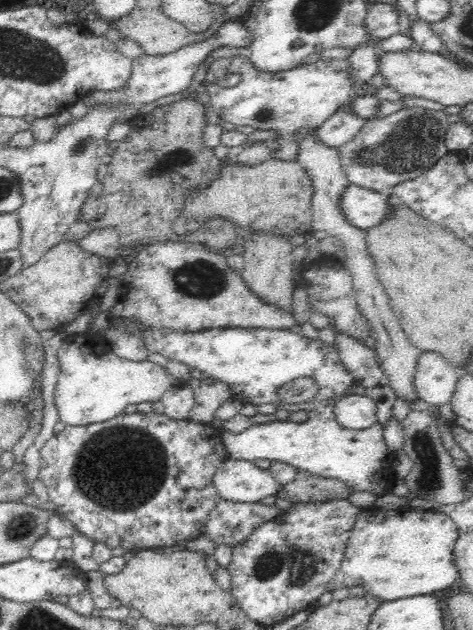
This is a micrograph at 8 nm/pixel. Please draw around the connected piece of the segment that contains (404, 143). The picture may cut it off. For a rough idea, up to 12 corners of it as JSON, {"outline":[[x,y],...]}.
{"outline":[[402,107],[337,148],[349,184],[384,192],[449,153],[444,111]]}

